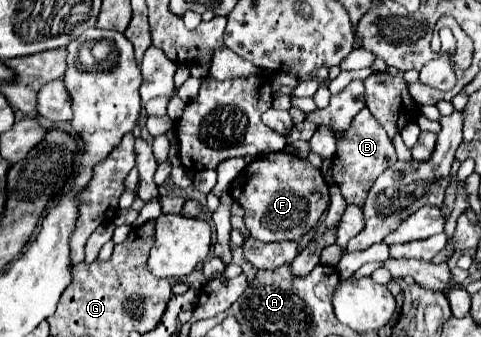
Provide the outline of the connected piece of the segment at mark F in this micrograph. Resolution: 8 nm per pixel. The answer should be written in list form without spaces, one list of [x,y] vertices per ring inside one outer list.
[[[269,153],[267,157],[255,159],[251,173],[247,169],[231,185],[233,199],[245,207],[245,225],[253,239],[263,243],[273,241],[299,241],[309,233],[321,219],[329,205],[329,189],[325,179],[321,181],[321,171],[309,161],[291,157],[287,153]]]

